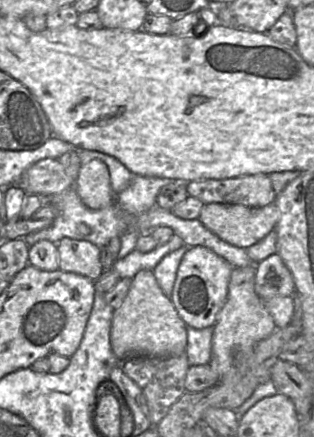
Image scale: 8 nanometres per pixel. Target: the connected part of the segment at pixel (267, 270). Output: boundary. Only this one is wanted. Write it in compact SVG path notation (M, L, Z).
M277 253L254 264L256 269L255 290L262 301L274 297L292 297L295 292L292 274Z

